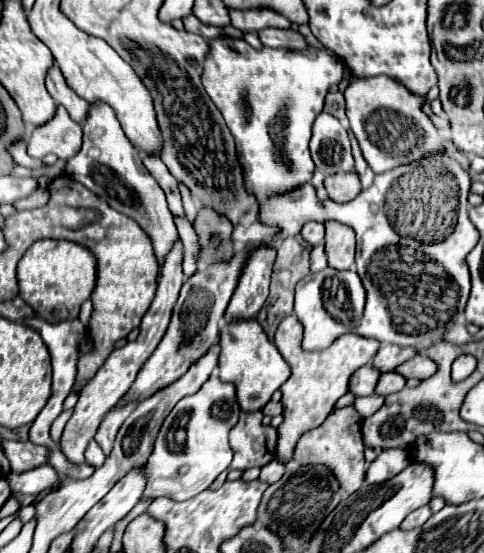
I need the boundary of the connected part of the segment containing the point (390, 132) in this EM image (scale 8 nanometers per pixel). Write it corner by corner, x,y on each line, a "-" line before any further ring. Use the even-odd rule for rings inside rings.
373,76
353,80
345,94
345,114
355,134
363,158
373,168
375,174
387,172
399,164
413,162
425,154
435,154
437,150
445,148
447,142
439,140
435,126
431,120
421,112
421,104
425,102
423,96
411,94
399,82
387,76

